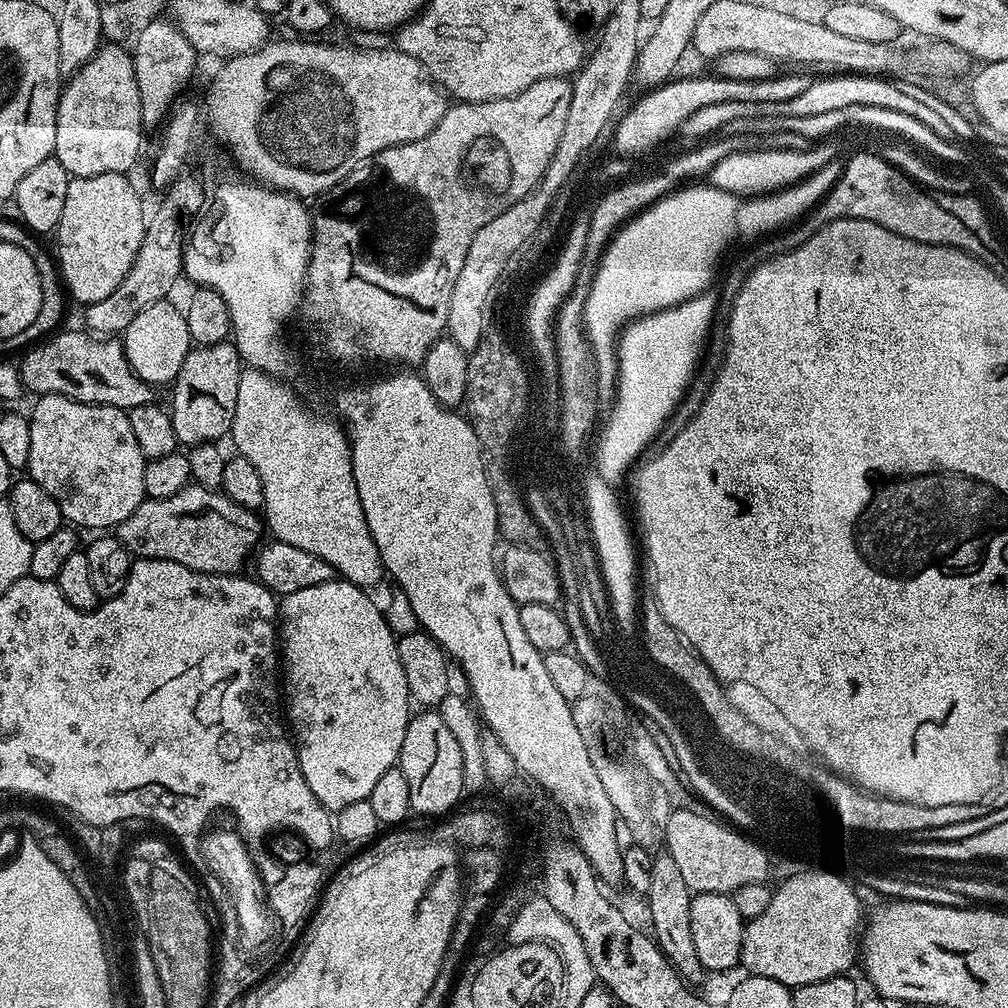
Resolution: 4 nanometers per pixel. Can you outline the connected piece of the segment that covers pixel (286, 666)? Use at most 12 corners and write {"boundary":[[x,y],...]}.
{"boundary":[[337,578],[278,608],[286,720],[333,814],[397,767],[398,636]]}

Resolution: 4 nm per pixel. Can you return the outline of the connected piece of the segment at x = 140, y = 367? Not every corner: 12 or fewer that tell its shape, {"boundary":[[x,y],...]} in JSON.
{"boundary":[[168,300],[146,306],[122,334],[138,378],[171,385],[193,347]]}

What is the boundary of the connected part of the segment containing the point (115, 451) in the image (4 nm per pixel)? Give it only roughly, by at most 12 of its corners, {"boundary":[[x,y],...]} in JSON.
{"boundary":[[41,396],[30,479],[77,529],[146,499],[127,411]]}

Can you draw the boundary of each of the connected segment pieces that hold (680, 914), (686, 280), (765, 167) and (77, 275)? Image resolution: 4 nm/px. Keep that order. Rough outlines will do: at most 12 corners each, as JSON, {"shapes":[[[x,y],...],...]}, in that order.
{"shapes":[[[653,855],[651,935],[685,981],[702,976],[674,858]],[[663,196],[608,243],[584,297],[596,390],[613,395],[618,337],[705,291],[730,244]],[[813,143],[722,158],[706,180],[737,198],[763,198],[841,155]],[[122,172],[74,176],[54,233],[67,295],[114,294],[146,211]]]}

